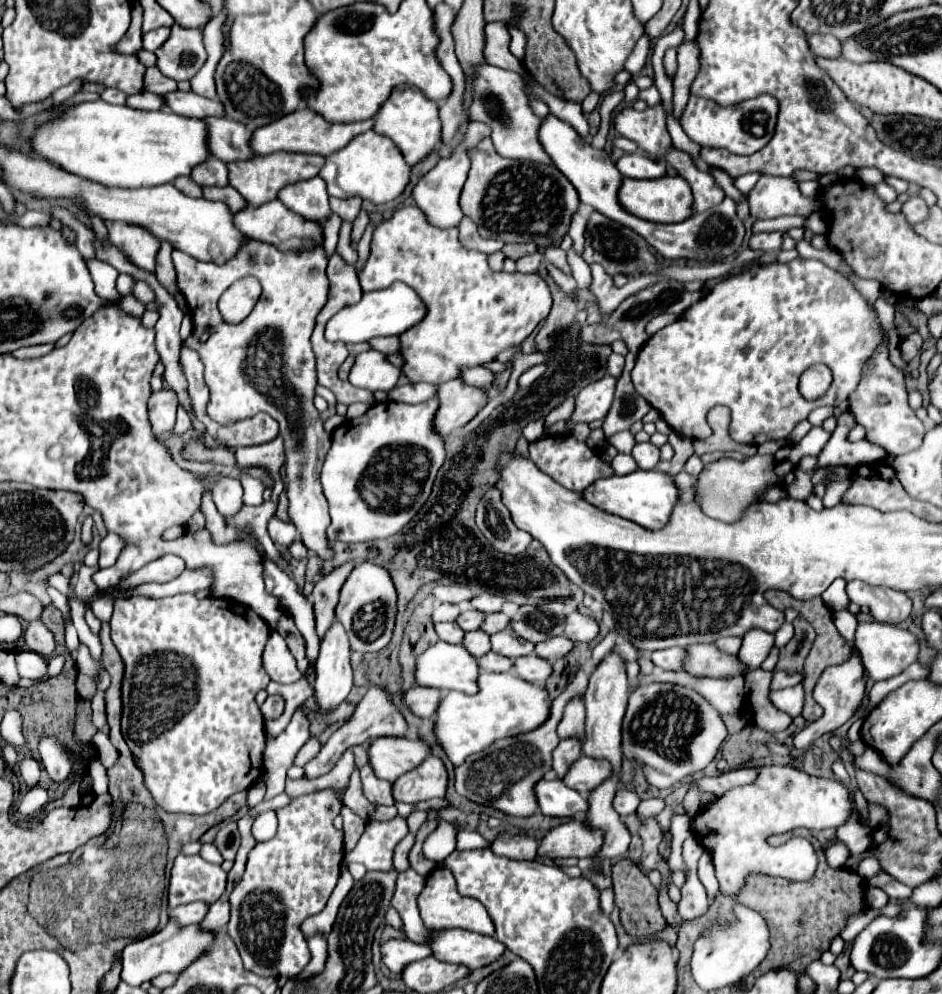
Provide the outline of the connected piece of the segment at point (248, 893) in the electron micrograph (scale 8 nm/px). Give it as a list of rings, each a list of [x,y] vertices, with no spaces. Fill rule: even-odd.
[[[323,789],[319,793],[309,793],[303,797],[295,797],[287,807],[277,811],[279,829],[277,835],[269,841],[257,843],[247,859],[247,869],[243,879],[235,885],[229,901],[231,901],[231,919],[227,923],[227,933],[235,941],[245,969],[257,975],[287,975],[295,977],[303,971],[303,967],[311,961],[311,953],[307,941],[299,929],[305,917],[319,913],[331,891],[337,885],[343,861],[343,831],[335,831],[333,819],[339,815],[343,803],[341,797],[335,797],[331,789]]]

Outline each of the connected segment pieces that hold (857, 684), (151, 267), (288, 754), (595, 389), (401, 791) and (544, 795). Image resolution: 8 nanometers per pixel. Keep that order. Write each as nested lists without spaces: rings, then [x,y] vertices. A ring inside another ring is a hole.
[[[855,645],[851,647],[851,657],[849,657],[843,665],[827,667],[827,669],[821,673],[821,677],[819,677],[819,681],[815,683],[815,689],[813,689],[813,699],[825,709],[825,713],[823,713],[823,717],[819,717],[817,721],[805,725],[805,729],[801,729],[801,733],[795,735],[793,743],[795,743],[797,749],[801,749],[801,751],[809,749],[815,739],[819,739],[819,737],[825,735],[825,733],[833,733],[833,731],[839,729],[845,721],[849,721],[855,711],[861,709],[861,703],[863,703],[863,697],[865,697],[865,683],[863,683],[861,675],[863,675],[863,663],[861,663],[861,657],[859,657]]]
[[[107,223],[109,239],[113,245],[119,245],[123,253],[127,253],[127,259],[133,265],[139,265],[139,269],[155,273],[157,265],[157,253],[159,253],[159,239],[151,237],[149,231],[139,229],[135,225],[125,223]]]
[[[295,711],[293,719],[285,727],[285,731],[281,735],[277,735],[275,739],[265,741],[265,769],[267,769],[267,793],[265,793],[265,799],[271,799],[271,797],[285,791],[285,771],[293,765],[293,759],[295,759],[297,751],[301,749],[301,745],[307,739],[309,739],[309,721],[305,719],[303,713]]]
[[[605,375],[603,379],[593,381],[593,383],[589,383],[587,387],[583,387],[579,391],[579,395],[577,395],[577,407],[575,407],[573,417],[567,421],[567,431],[565,433],[571,433],[571,427],[577,421],[591,423],[595,419],[607,417],[607,413],[611,409],[613,393],[615,393],[615,381],[617,381],[615,377]]]
[[[427,757],[419,767],[411,769],[391,785],[391,795],[401,803],[419,803],[445,797],[447,771],[437,757]]]
[[[541,779],[535,783],[539,811],[549,817],[573,817],[587,811],[587,799],[573,789],[567,789],[559,779]]]

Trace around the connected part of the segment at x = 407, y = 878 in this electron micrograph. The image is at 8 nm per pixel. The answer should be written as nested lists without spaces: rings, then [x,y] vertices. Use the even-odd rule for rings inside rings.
[[[407,869],[398,874],[393,901],[391,901],[391,905],[402,919],[407,938],[419,944],[425,944],[428,935],[417,905],[417,897],[423,891],[423,885],[425,885],[425,877],[421,877],[413,869]],[[425,934],[426,937],[422,937]]]

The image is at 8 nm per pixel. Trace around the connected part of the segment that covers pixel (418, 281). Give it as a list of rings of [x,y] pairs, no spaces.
[[[401,207],[393,213],[391,219],[383,221],[375,231],[373,231],[373,241],[371,241],[371,253],[369,253],[369,259],[365,261],[361,273],[359,273],[359,281],[361,281],[361,289],[363,291],[375,291],[375,289],[385,289],[385,287],[391,287],[393,281],[403,281],[407,283],[411,289],[415,289],[415,293],[419,293],[421,301],[427,305],[427,317],[423,321],[419,321],[419,325],[413,325],[411,329],[407,329],[407,333],[401,335],[401,355],[405,359],[403,363],[403,373],[407,375],[407,379],[411,383],[431,383],[431,385],[441,385],[445,381],[451,381],[455,377],[461,377],[463,369],[469,369],[469,367],[481,367],[485,363],[491,363],[497,359],[497,355],[513,345],[521,345],[525,337],[531,335],[531,331],[549,315],[551,311],[551,293],[549,293],[549,287],[547,283],[543,281],[541,275],[533,273],[533,275],[523,275],[523,273],[505,273],[505,271],[493,271],[489,265],[487,265],[487,257],[479,251],[469,251],[465,247],[461,247],[461,243],[457,241],[457,229],[451,227],[451,229],[435,229],[435,225],[431,225],[427,221],[427,217],[423,215],[423,211],[419,207]]]

